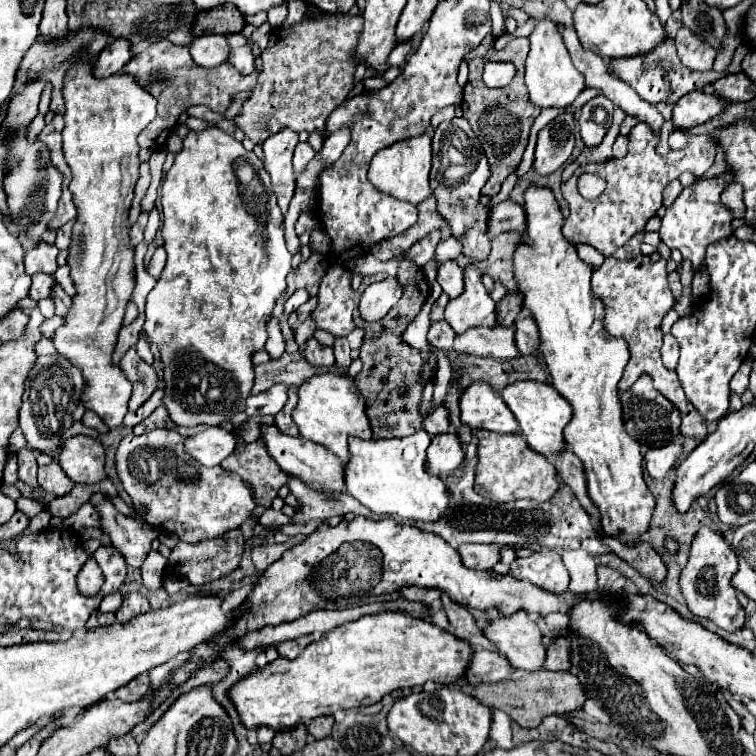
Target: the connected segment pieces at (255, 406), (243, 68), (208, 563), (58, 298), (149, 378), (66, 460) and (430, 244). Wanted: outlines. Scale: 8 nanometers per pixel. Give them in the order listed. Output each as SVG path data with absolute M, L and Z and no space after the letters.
M274 385L264 393L252 395L246 401L246 413L248 415L276 415L288 399L288 387Z
M242 45L238 49L232 49L228 55L228 61L242 73L242 75L250 75L256 67L254 67L254 55L250 51L248 45Z
M236 529L236 531L228 531L224 537L214 541L202 541L198 545L188 545L188 543L178 545L176 549L172 549L168 557L168 569L176 567L176 573L184 575L192 585L204 585L234 571L242 559L242 553L244 553L244 537L242 531Z
M56 283L56 287L52 289L52 301L54 301L55 314L63 317L69 310L72 305L72 298L64 293L64 289Z
M130 347L124 353L124 357L120 359L120 367L124 369L126 377L134 385L128 407L130 407L130 411L136 411L158 389L158 375L152 365L148 365L144 359L140 359L140 355L136 353L136 347Z
M86 435L70 437L62 443L58 455L60 467L74 483L98 483L104 473L104 447Z
M432 231L430 235L426 235L424 239L420 239L418 243L414 243L414 245L410 247L408 257L410 257L416 265L424 267L424 265L434 257L434 249L436 249L436 245L440 243L440 239L442 239L440 231Z

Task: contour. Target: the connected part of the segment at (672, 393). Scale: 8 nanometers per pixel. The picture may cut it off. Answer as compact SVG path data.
M614 257L604 259L604 265L594 271L592 275L592 295L598 297L604 303L604 329L610 335L622 337L628 343L630 349L630 361L624 369L624 375L618 383L620 391L626 391L632 387L632 383L642 375L648 373L654 379L656 389L666 395L682 413L682 427L680 433L684 437L702 441L708 435L704 417L692 407L692 403L686 399L684 389L676 377L676 371L670 371L664 367L660 357L662 347L662 329L660 323L664 315L674 307L676 299L668 285L668 273L666 273L666 259L658 259L656 263L650 261L650 257L634 257L630 261L620 261Z

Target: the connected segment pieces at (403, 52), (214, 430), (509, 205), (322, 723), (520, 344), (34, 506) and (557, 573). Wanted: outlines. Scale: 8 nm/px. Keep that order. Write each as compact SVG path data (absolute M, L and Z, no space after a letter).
M411 41L399 43L394 47L388 56L387 64L389 67L400 66L404 63L407 58L407 55L410 53L412 49Z
M208 427L198 435L186 439L186 451L206 467L220 465L232 449L236 447L236 437L222 427Z
M506 199L502 203L498 203L494 209L492 209L492 215L490 215L490 225L494 225L494 229L490 229L490 237L494 239L496 235L500 233L506 233L506 231L518 231L518 233L524 233L526 231L526 215L524 215L524 207L512 199Z
M328 715L328 717L316 717L308 723L308 733L314 737L314 739L324 739L330 735L332 731L332 725L334 725L334 717Z
M524 315L516 321L516 347L522 355L530 355L540 345L540 333L532 315Z
M20 497L18 501L18 511L22 511L24 515L28 517L34 517L40 513L40 503L38 501L32 501L32 499L26 499L26 497Z
M540 551L526 559L516 559L512 563L512 575L516 579L528 579L530 583L554 593L566 591L570 583L568 571L556 551Z

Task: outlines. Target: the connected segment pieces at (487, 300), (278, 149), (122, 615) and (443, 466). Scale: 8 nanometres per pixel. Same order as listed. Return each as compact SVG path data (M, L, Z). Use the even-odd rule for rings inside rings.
M476 265L464 269L464 293L450 299L444 319L462 335L472 327L496 327L496 305L482 285L482 273Z
M292 129L278 131L262 143L264 167L272 177L272 187L278 197L282 213L286 213L288 203L296 189L296 177L292 171L292 153L296 143L298 143L298 133L294 133Z
M130 593L124 597L120 609L116 611L116 619L120 621L126 621L130 617L136 617L140 613L146 613L150 611L150 605L148 605L148 599L142 595L142 593Z
M446 433L446 435L436 435L428 447L426 455L426 465L430 475L442 475L452 469L456 469L464 459L464 449L462 443L456 435Z

